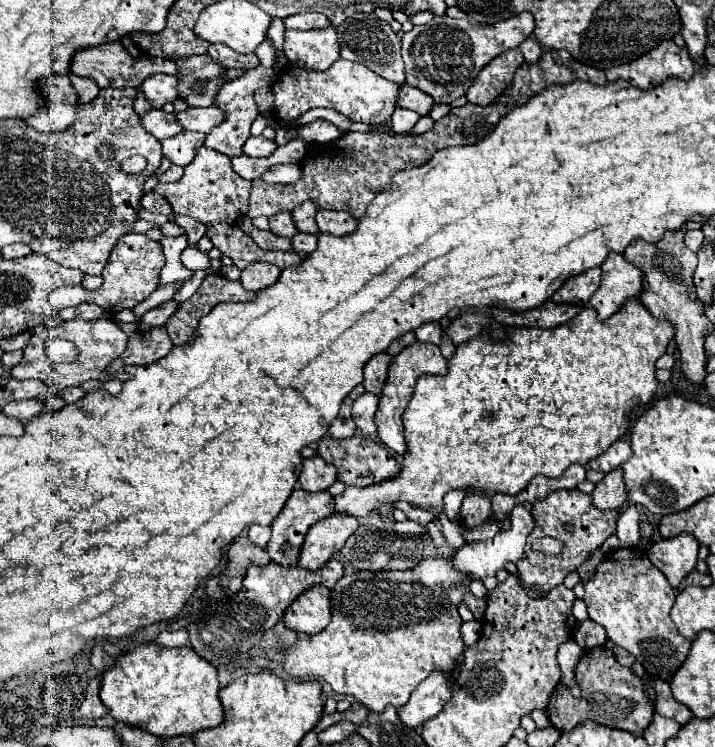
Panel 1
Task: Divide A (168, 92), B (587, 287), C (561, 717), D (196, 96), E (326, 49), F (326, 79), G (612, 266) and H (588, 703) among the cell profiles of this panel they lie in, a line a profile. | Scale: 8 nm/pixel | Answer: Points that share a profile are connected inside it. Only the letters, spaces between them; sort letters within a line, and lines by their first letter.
A
B
C H
D
E
F
G

